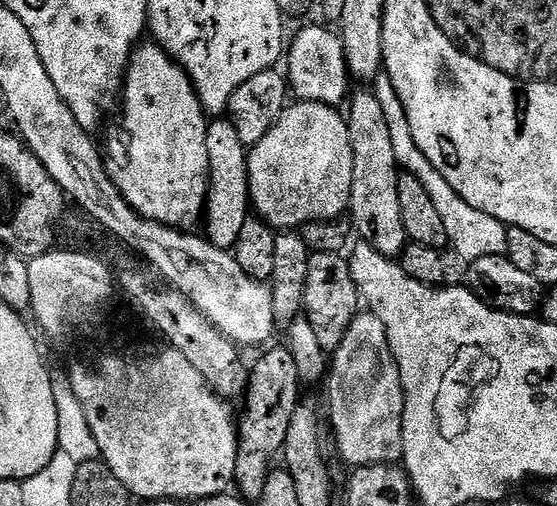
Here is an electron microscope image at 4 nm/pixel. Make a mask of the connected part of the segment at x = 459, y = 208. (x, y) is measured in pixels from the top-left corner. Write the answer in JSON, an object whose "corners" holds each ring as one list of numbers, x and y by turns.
{"corners":[[399,135,394,138,392,149,395,152,395,158,398,161,398,168,404,173,408,173,410,178,414,178,424,194,429,196,433,204,434,214,441,220,444,228,445,239,447,240,446,252,451,252,457,260,462,263,473,261,485,261,499,252,499,226,494,225,489,219,469,211,459,202,440,181,435,178,433,171,425,167,425,163,412,150,407,138]]}

